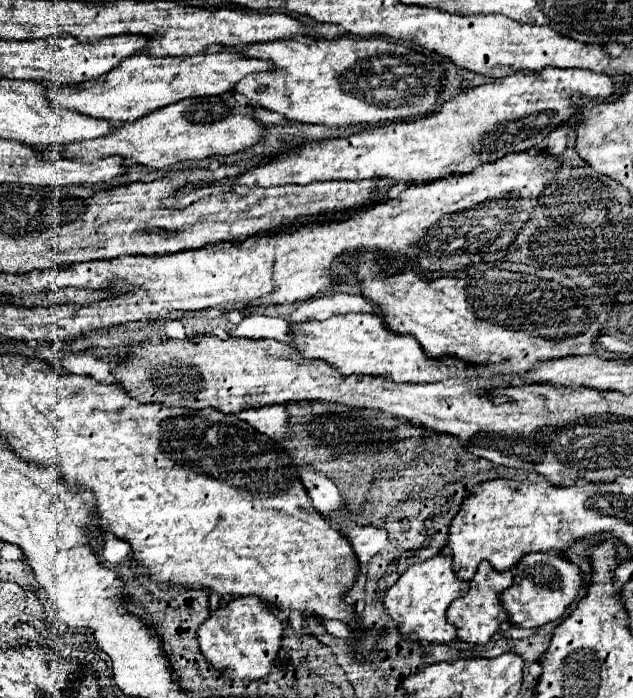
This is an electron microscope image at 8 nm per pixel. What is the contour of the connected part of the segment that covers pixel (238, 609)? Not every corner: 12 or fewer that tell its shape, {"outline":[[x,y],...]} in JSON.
{"outline":[[256,596],[198,627],[206,661],[232,679],[262,679],[282,623]]}

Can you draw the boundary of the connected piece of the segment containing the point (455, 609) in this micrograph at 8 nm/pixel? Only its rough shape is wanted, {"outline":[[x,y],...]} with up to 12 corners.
{"outline":[[478,565],[466,597],[448,607],[458,639],[488,643],[510,617],[500,593],[512,571]]}

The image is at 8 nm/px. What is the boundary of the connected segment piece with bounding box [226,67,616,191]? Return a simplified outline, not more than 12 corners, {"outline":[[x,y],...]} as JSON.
{"outline":[[546,67],[286,151],[226,189],[428,183],[542,143],[614,77]]}

